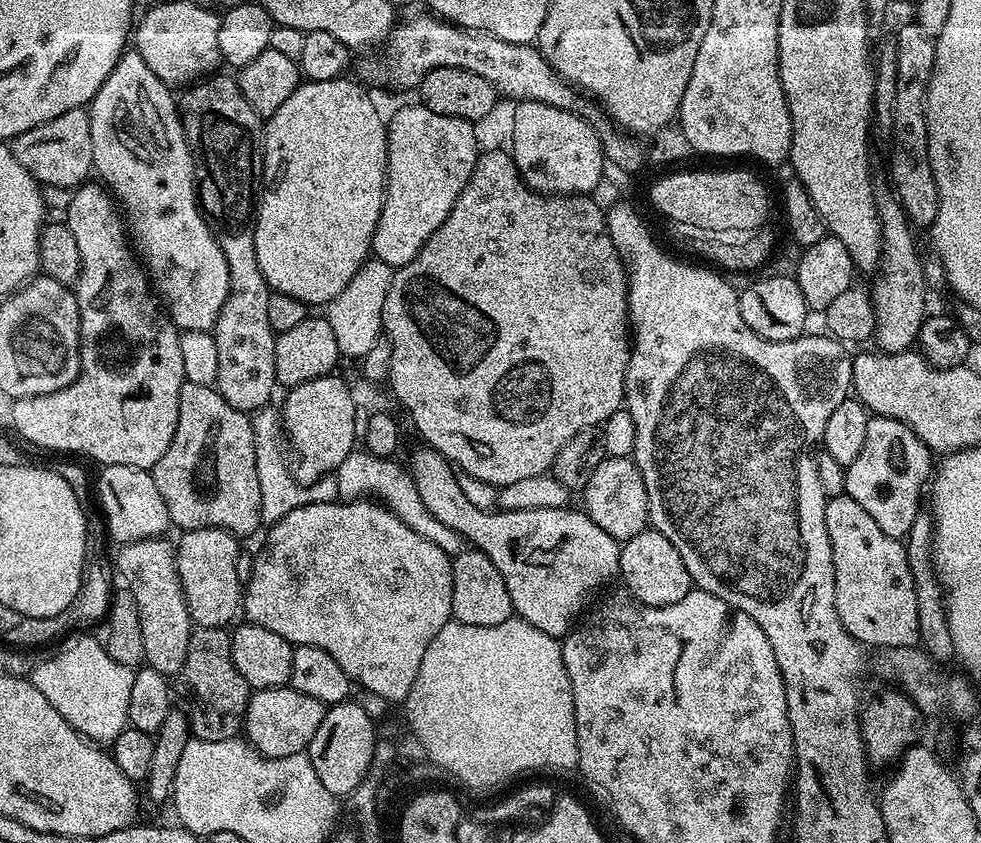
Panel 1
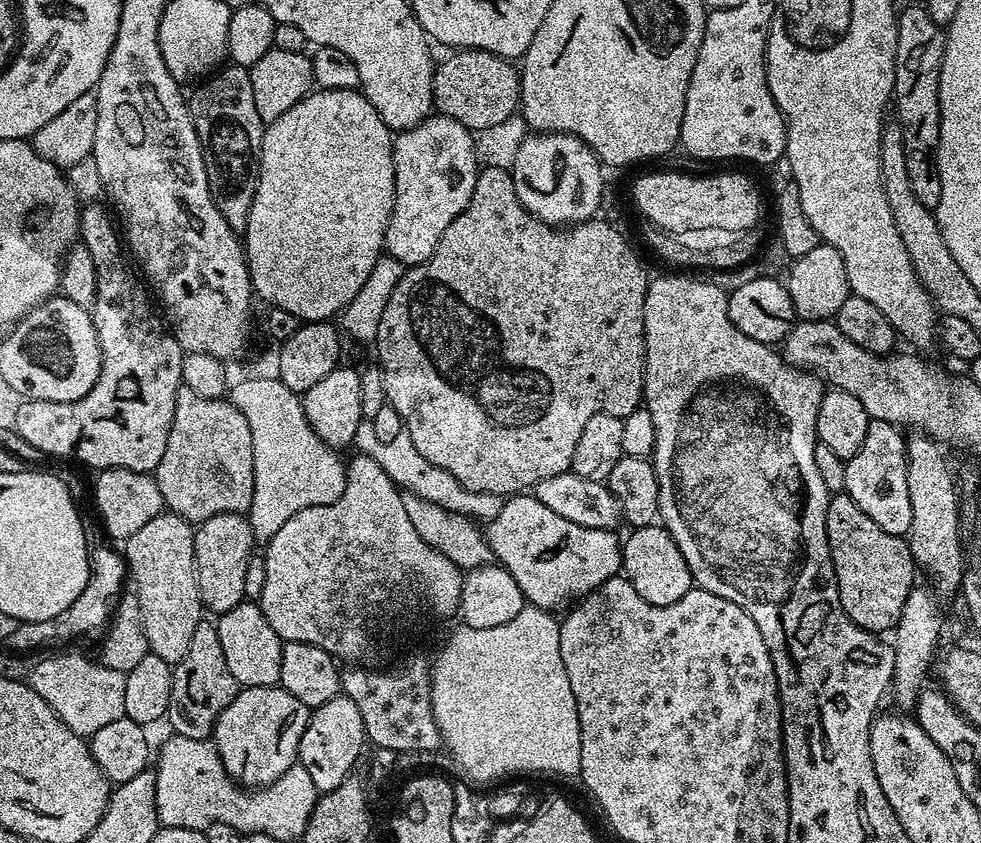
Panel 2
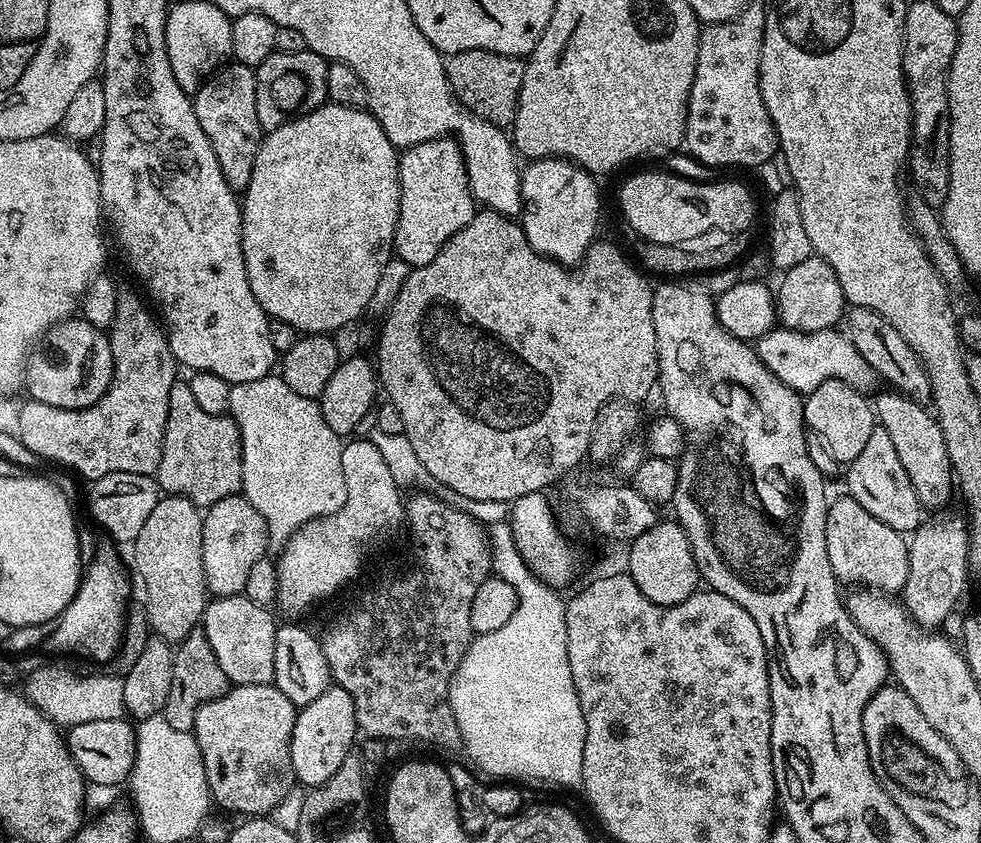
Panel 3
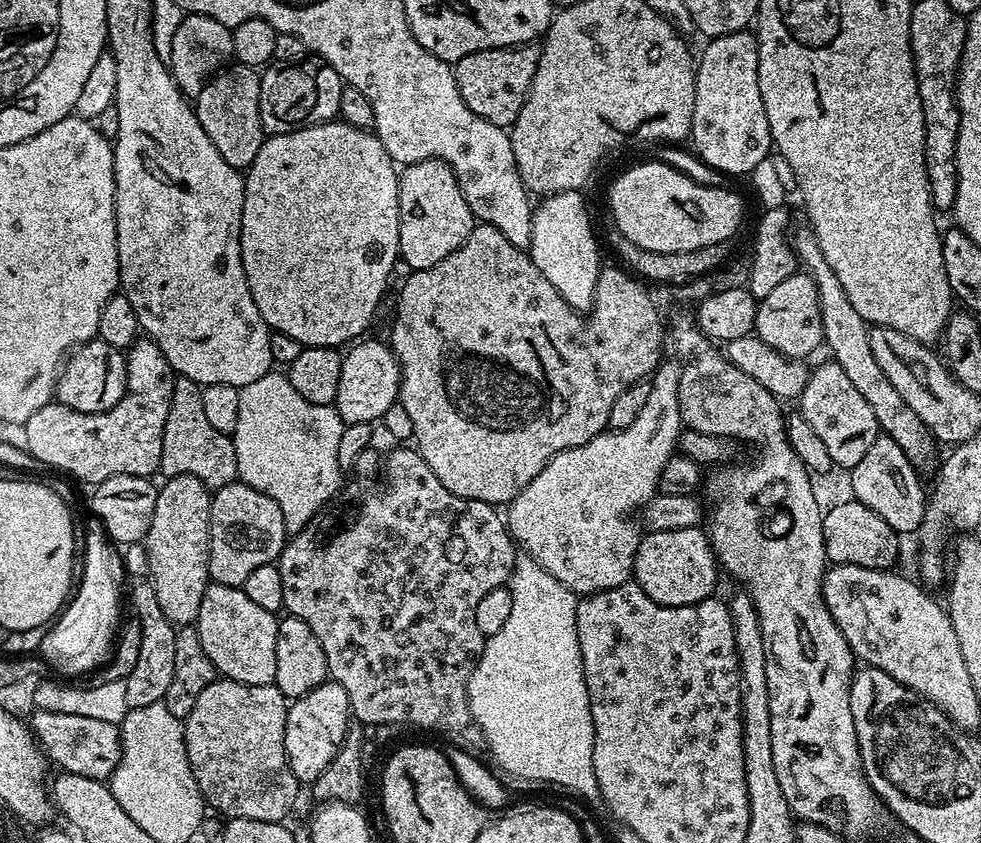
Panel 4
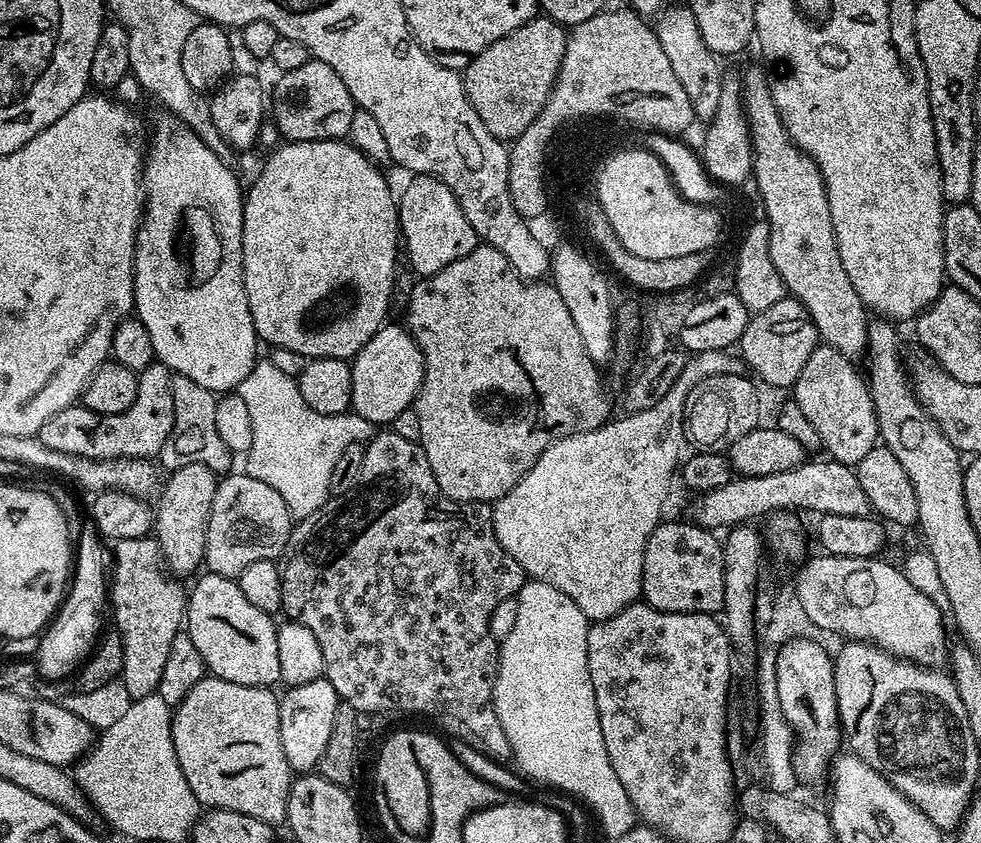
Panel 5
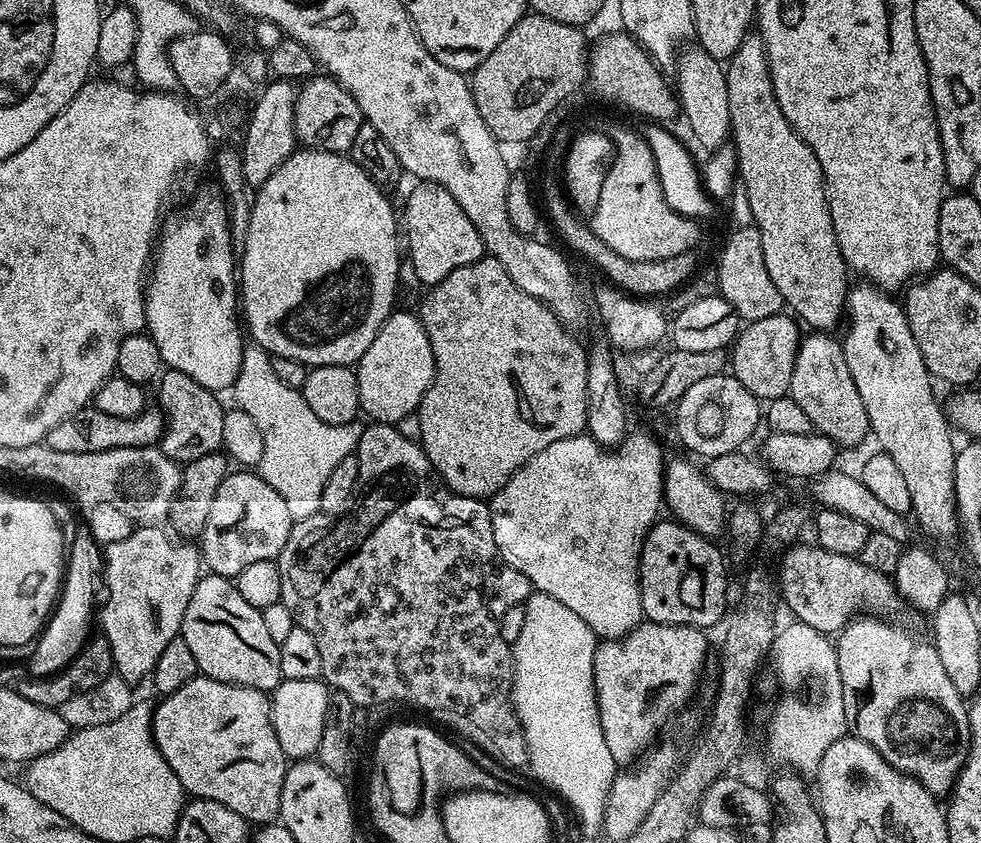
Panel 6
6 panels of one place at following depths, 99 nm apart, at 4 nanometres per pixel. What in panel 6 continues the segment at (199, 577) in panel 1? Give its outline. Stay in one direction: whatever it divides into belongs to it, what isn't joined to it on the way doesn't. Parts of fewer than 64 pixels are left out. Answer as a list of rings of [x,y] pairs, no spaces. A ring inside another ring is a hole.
[[[232,470],[218,486],[204,531],[198,537],[202,564],[211,575],[236,577],[253,562],[276,560],[293,526],[282,494],[252,470]]]

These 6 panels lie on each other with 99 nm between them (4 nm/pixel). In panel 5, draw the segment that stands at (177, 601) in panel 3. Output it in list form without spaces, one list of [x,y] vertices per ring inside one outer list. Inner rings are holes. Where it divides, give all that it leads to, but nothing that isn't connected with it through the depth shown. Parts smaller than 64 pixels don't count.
[[[187,464],[181,468],[171,469],[172,476],[163,481],[158,492],[160,505],[154,508],[154,539],[160,544],[160,555],[164,558],[164,563],[169,573],[177,577],[185,578],[196,567],[201,567],[204,558],[204,547],[206,546],[206,530],[208,529],[208,515],[214,502],[214,494],[218,483],[217,473],[210,470],[210,466],[201,464]]]

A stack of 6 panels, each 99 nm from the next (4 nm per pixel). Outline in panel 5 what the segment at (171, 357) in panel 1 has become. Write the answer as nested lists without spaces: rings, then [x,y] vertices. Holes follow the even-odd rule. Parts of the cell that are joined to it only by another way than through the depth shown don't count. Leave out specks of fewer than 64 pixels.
[[[154,362],[138,374],[138,394],[134,406],[122,414],[99,416],[83,406],[73,406],[54,414],[40,428],[40,440],[50,450],[91,460],[159,457],[162,446],[174,426],[173,373],[166,365]]]

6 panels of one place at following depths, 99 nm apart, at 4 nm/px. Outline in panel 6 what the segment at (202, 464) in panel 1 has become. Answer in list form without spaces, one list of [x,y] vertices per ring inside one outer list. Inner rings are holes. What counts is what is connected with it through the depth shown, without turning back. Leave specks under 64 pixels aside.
[[[168,368],[159,377],[160,404],[166,423],[164,435],[158,445],[171,460],[181,465],[189,464],[194,458],[202,458],[202,454],[219,452],[222,448],[222,422],[226,411],[220,405],[221,397],[211,392],[206,386],[198,386],[194,378],[182,374],[182,370]]]

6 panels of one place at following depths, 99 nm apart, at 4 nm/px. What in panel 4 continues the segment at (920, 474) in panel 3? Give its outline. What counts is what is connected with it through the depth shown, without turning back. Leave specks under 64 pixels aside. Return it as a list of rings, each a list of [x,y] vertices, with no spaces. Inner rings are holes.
[[[807,226],[798,228],[791,237],[792,246],[796,250],[803,271],[807,272],[818,286],[818,302],[822,310],[824,326],[824,344],[832,351],[831,359],[838,366],[842,366],[846,378],[850,378],[850,382],[857,388],[858,394],[862,394],[862,398],[866,398],[870,410],[874,410],[874,418],[880,423],[881,433],[894,438],[894,442],[898,442],[898,446],[902,446],[906,458],[913,467],[923,470],[923,468],[930,467],[932,463],[935,465],[937,463],[936,448],[938,449],[936,437],[924,425],[922,418],[918,418],[918,414],[914,414],[914,410],[910,410],[910,406],[906,406],[902,394],[898,394],[898,390],[894,390],[890,378],[886,378],[886,374],[882,374],[882,366],[878,366],[878,362],[874,359],[874,350],[870,350],[870,338],[868,337],[870,325],[867,320],[862,318],[862,314],[858,314],[858,310],[854,310],[854,306],[850,306],[850,298],[846,298],[846,290],[842,290],[842,282],[838,282],[834,270],[830,270],[830,262],[826,262],[826,258],[822,258],[822,250],[818,250],[818,242],[814,238],[811,228]]]

